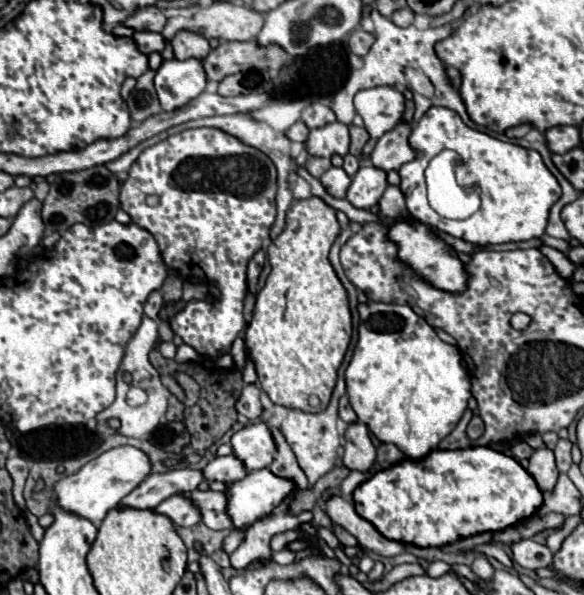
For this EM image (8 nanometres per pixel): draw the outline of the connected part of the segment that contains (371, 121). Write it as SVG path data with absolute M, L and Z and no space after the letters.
M372 87L356 93L356 113L364 119L364 127L370 133L362 152L363 159L369 159L377 140L402 121L406 109L404 101L404 95L394 87Z

